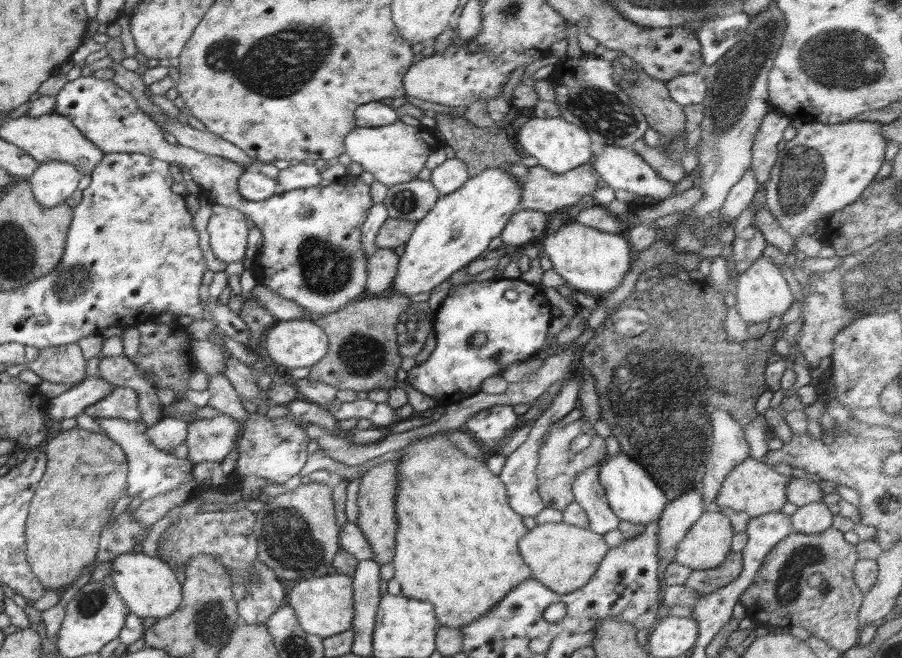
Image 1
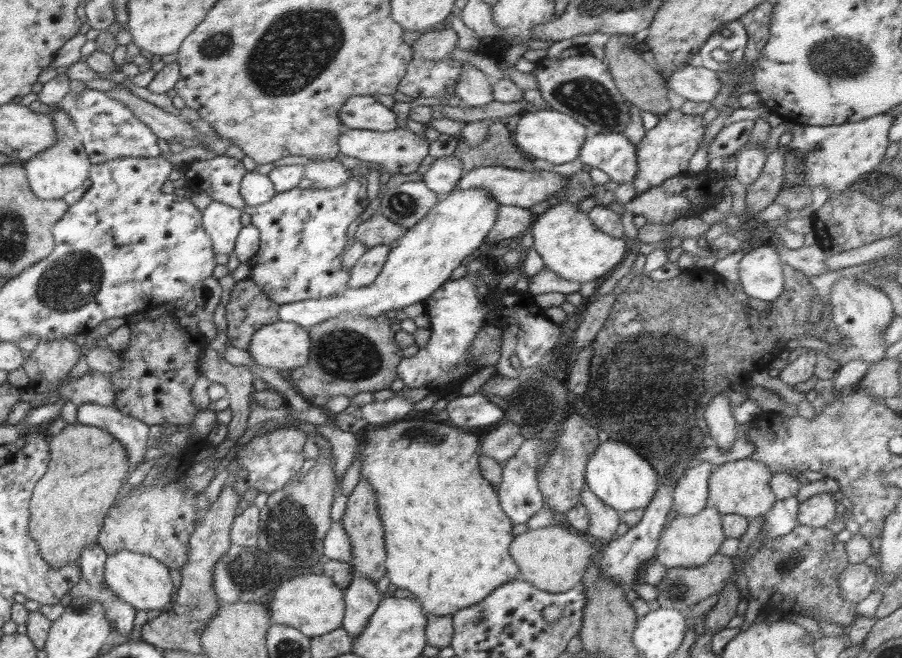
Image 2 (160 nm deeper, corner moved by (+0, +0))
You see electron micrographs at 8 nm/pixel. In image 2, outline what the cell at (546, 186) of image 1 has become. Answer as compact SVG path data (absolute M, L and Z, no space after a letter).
M483 166L462 174L462 178L458 182L458 189L486 189L501 205L530 209L530 206L564 191L564 187L568 185L567 180L566 176L544 170L522 171L504 166Z

